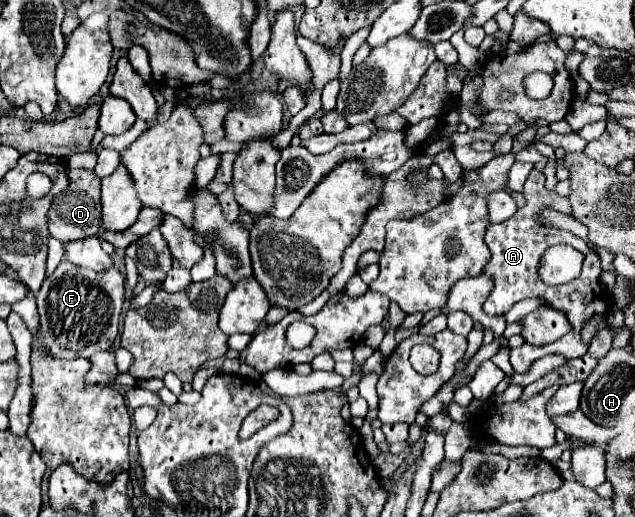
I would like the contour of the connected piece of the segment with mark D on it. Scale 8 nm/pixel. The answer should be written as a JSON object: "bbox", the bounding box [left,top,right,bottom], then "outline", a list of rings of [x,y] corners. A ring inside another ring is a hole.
{"bbox":[49,169,101,243],"outline":[[[69,169],[69,177],[69,189],[57,195],[49,209],[49,233],[61,243],[93,237],[101,229],[101,179],[93,169]]]}

